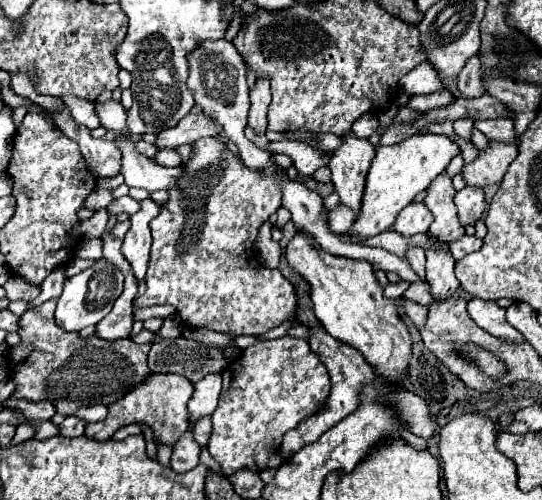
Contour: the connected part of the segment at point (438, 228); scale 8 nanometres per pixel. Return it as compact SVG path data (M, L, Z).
M444 171L442 175L438 175L438 179L434 179L434 183L430 183L424 199L424 205L434 217L434 223L430 225L430 233L446 243L456 241L464 235L464 227L460 225L456 215L454 195L456 191L452 187L452 179Z

